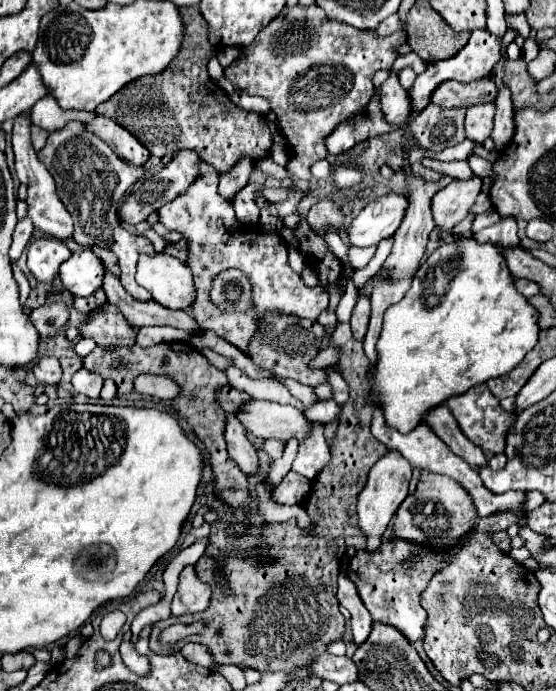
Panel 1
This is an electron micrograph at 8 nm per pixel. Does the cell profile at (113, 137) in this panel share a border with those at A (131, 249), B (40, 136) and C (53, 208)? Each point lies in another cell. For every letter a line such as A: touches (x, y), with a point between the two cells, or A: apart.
A: touches (111, 147)
B: apart
C: apart

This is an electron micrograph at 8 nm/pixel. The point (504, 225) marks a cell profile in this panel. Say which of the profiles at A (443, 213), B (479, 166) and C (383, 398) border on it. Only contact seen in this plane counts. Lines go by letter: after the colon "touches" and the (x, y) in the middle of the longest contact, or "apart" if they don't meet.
A: apart
B: apart
C: touches (482, 242)

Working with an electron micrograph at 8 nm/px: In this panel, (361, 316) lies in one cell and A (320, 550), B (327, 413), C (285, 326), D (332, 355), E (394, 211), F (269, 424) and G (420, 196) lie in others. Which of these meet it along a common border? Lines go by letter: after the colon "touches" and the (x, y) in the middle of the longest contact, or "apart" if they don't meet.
A: touches (352, 333)
B: apart
C: apart
D: apart
E: apart
F: apart
G: touches (368, 319)

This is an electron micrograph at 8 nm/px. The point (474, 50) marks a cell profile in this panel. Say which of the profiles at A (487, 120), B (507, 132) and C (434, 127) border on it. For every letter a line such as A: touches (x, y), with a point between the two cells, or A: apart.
A: apart
B: touches (495, 64)
C: touches (423, 108)

